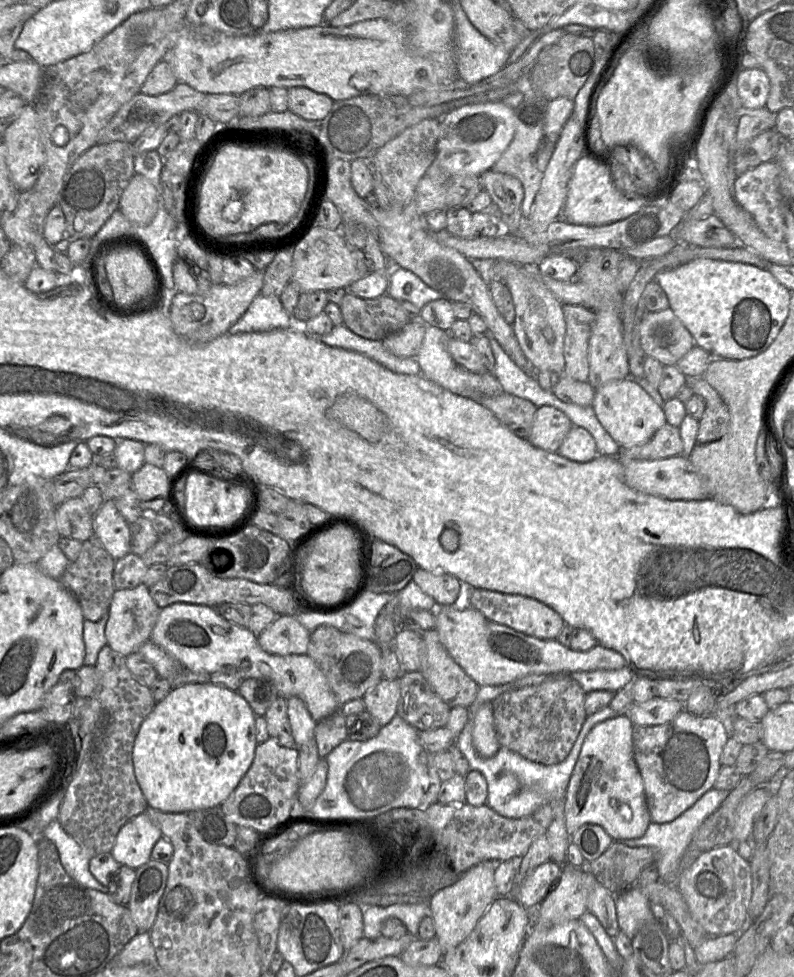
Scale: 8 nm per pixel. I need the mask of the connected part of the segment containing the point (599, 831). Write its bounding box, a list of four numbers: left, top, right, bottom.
[571,823,614,862]

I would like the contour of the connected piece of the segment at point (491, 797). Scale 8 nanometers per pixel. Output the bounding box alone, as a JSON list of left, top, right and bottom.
[456,706,617,818]

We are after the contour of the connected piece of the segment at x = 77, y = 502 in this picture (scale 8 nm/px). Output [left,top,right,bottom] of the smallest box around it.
[55,497,94,542]

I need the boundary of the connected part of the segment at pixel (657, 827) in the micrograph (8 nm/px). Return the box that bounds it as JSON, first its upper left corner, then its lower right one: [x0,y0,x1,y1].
[623,788,728,881]

